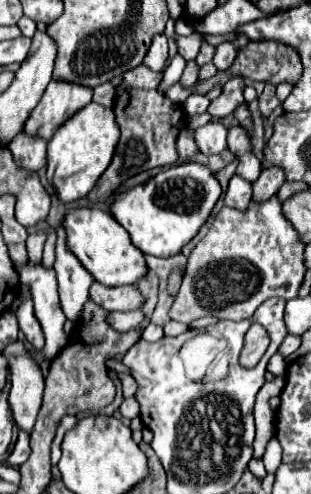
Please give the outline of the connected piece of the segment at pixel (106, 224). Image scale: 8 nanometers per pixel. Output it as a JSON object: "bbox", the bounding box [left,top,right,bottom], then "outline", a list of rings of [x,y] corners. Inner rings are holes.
{"bbox":[62,207,148,287],"outline":[[[82,207],[68,209],[62,225],[66,229],[66,247],[68,251],[84,265],[84,269],[102,285],[118,287],[118,285],[134,285],[142,275],[146,275],[148,267],[140,249],[136,249],[130,241],[130,235],[118,225],[110,213],[100,211],[98,207]]]}

